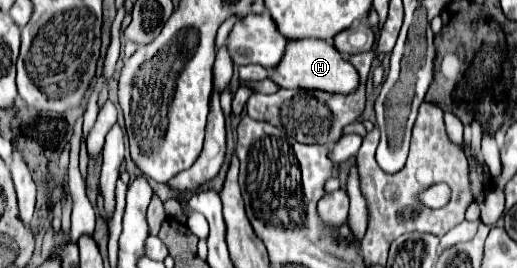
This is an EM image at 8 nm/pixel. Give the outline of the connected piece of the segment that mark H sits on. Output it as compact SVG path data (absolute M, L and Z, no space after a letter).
M289 39L285 57L273 67L271 81L283 89L321 89L331 93L351 93L359 85L359 75L351 63L327 41L321 39Z

